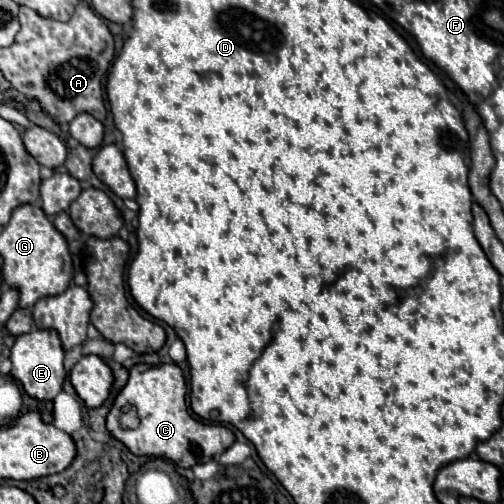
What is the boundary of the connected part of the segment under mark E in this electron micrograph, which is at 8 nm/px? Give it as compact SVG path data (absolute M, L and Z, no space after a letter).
M32 330L28 334L18 336L10 350L10 360L12 360L10 374L14 380L18 380L24 386L28 396L38 400L52 400L62 390L62 384L66 378L64 350L54 330Z

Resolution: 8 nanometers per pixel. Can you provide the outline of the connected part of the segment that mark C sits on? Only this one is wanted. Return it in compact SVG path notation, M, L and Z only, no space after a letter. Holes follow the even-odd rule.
M136 364L130 368L126 386L120 390L106 418L106 428L136 456L160 456L176 462L180 468L192 468L194 464L218 460L220 454L232 446L232 430L220 424L204 424L190 416L186 406L186 382L182 370L172 364L146 366ZM124 406L134 406L140 416L140 426L134 430L122 430L118 416Z

